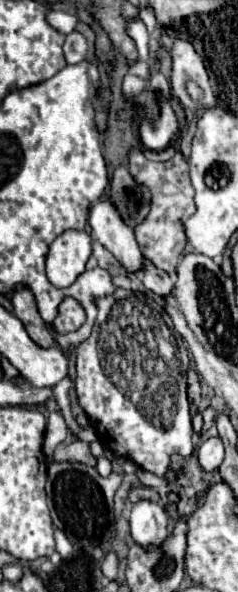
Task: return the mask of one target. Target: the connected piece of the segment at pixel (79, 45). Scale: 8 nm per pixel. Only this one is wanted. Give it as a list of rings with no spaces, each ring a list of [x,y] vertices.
[[[73,31],[67,35],[63,51],[65,51],[67,63],[79,63],[87,57],[87,39],[81,33]]]

